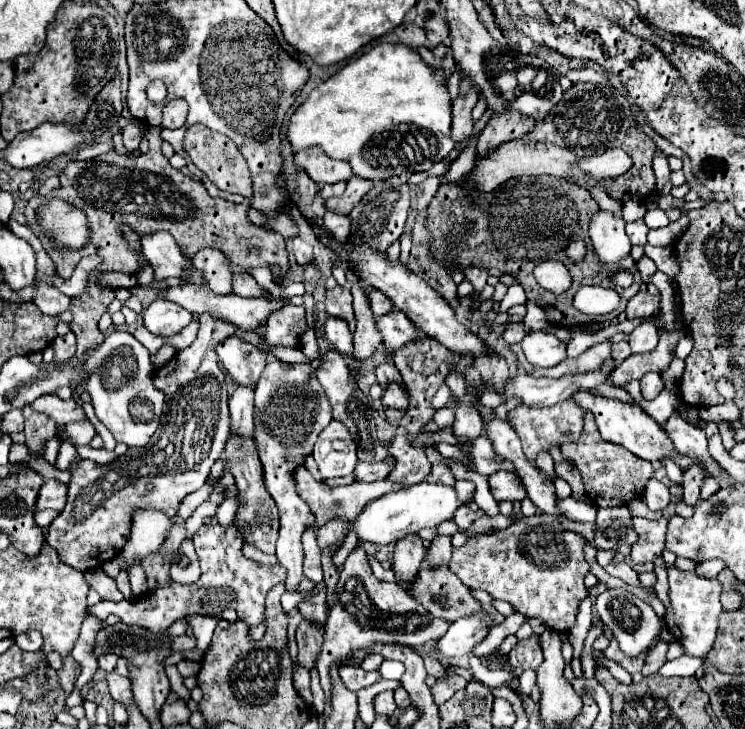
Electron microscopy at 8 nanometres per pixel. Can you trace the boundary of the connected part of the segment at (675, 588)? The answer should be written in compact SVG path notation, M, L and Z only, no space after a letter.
M667 566L669 570L669 596L671 596L671 608L667 608L667 628L669 632L681 642L685 648L685 654L689 656L705 656L711 650L711 644L717 634L717 616L723 612L719 594L721 594L721 582L717 578L703 578L697 572L683 572L675 566Z

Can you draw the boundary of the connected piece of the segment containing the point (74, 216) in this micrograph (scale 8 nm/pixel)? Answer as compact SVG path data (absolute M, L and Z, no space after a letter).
M49 200L39 212L39 220L45 232L65 248L79 250L89 242L89 224L85 214L63 200Z

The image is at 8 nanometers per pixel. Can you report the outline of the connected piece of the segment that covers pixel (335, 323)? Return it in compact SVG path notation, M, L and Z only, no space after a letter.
M329 316L325 322L325 334L329 338L329 342L333 344L333 348L341 354L351 354L353 352L353 338L351 338L351 330L349 324L343 318L333 318Z

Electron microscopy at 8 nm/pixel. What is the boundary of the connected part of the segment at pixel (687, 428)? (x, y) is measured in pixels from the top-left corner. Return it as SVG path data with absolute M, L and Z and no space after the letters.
M671 414L663 428L665 428L667 434L671 434L671 440L673 440L675 448L681 454L701 460L707 466L707 470L713 474L713 478L717 482L725 484L729 474L709 456L709 452L707 452L707 436L705 436L705 432L701 428L695 428L693 424L683 420L679 414Z

